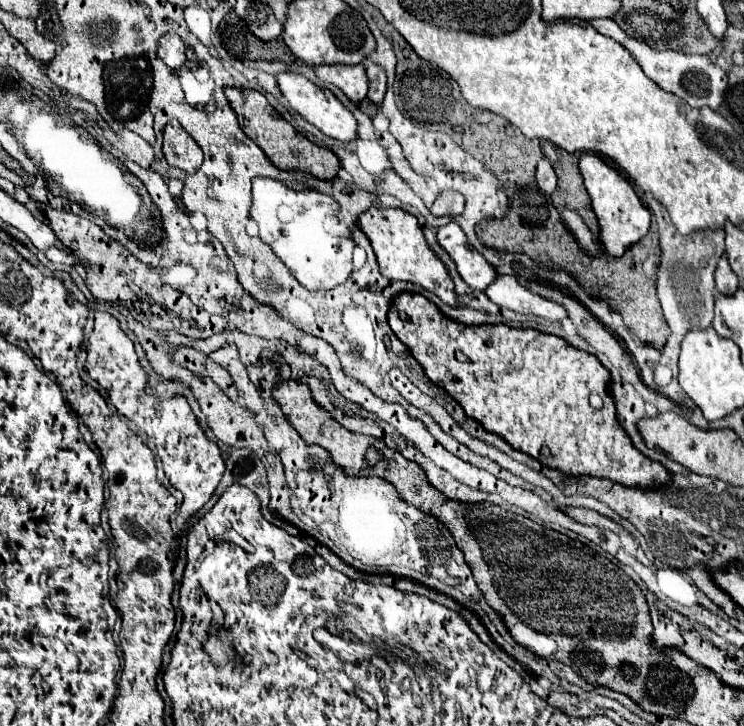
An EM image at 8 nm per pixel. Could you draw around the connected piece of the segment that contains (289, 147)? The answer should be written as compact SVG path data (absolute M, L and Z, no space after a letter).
M225 88L225 96L231 104L231 108L235 110L237 118L239 118L239 126L241 130L255 140L255 144L267 154L267 158L279 168L279 170L287 170L287 172L305 172L311 174L319 180L333 180L341 168L339 158L327 150L321 148L313 142L309 142L303 134L299 134L283 116L279 116L275 112L275 108L265 100L265 96L257 90L239 90L239 88Z

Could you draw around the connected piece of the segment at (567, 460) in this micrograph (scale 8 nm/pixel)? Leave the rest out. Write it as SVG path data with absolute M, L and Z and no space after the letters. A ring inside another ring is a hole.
M399 294L399 296L393 300L391 310L389 310L389 326L391 326L391 330L395 332L395 336L411 350L413 358L421 364L421 368L425 370L425 374L427 374L433 382L437 382L441 388L445 388L445 390L451 394L451 398L455 398L455 400L463 406L463 410L465 410L465 414L467 414L469 418L477 420L485 430L491 430L491 432L499 434L501 438L505 438L515 450L533 456L533 458L539 460L543 466L555 468L555 470L563 470L563 474L591 474L591 476L595 476L595 478L613 480L613 482L617 482L617 484L621 484L621 486L627 486L627 488L635 486L635 488L641 488L641 490L655 490L655 486L663 486L663 482L667 482L667 478L671 478L671 472L669 472L661 462L653 462L653 460L649 460L647 456L643 456L643 454L633 446L633 442L631 442L631 438L627 436L627 432L623 430L623 426L619 426L619 420L615 418L615 402L611 402L611 374L609 374L609 370L607 370L593 354L575 350L575 348L569 346L565 340L561 340L561 338L557 338L557 336L551 336L551 334L543 334L543 332L539 332L539 330L517 330L517 328L509 328L509 326L505 326L505 324L495 324L495 326L463 326L463 324L453 322L453 320L449 320L447 316L443 316L443 314L439 312L439 308L437 308L433 302L429 302L427 298L423 298L423 296L419 296L419 294ZM591 394L601 396L601 400L603 400L601 408L593 408L593 406L591 406L591 402L589 402L589 396L591 396ZM543 446L549 448L551 458L543 458L543 456L539 454L539 450L541 450Z

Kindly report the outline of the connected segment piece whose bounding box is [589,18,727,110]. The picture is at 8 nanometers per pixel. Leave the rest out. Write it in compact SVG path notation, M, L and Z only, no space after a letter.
M599 18L599 20L589 20L595 30L599 30L601 34L613 38L615 42L619 42L621 46L625 46L625 50L631 52L631 56L639 62L641 70L655 82L659 82L659 86L663 86L663 90L669 90L673 94L677 94L681 100L685 100L689 106L693 108L713 108L717 110L723 100L725 100L725 92L727 92L727 74L711 60L711 56L695 56L695 54L683 54L683 52L675 52L675 50L653 50L651 46L647 46L643 40L631 38L627 36L625 30L619 28L617 22L607 20L607 18Z

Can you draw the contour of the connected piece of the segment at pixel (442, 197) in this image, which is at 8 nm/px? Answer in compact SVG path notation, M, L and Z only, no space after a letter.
M441 192L431 206L433 216L457 216L463 212L465 198L459 192Z

